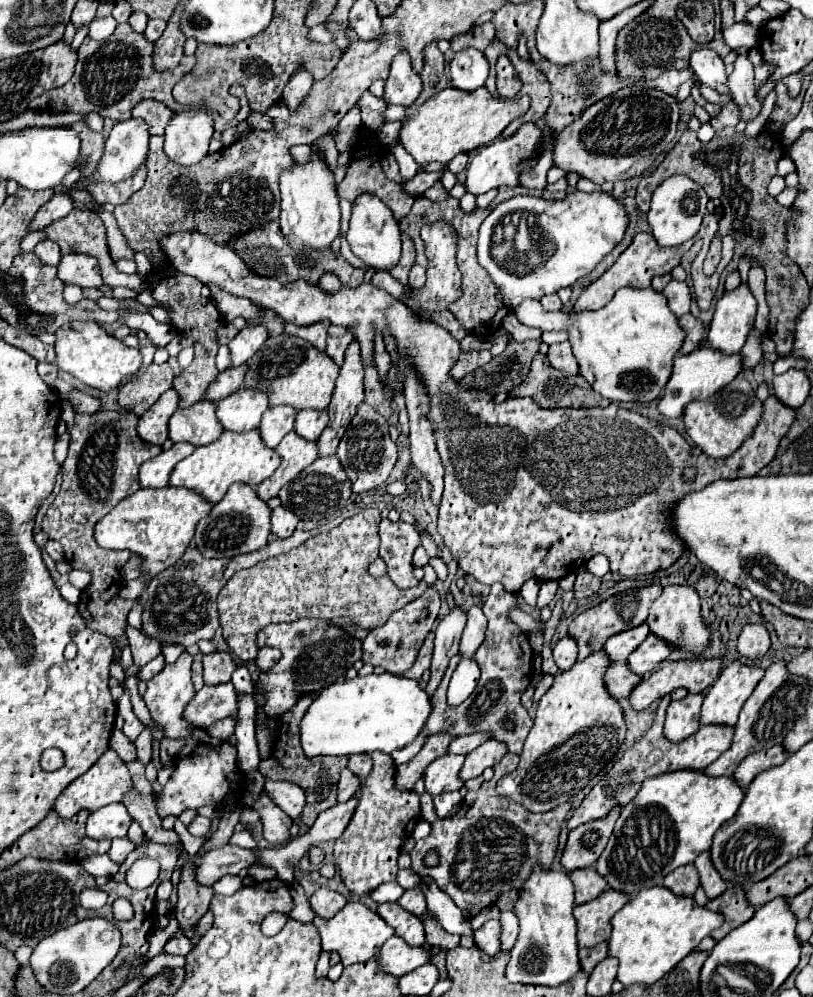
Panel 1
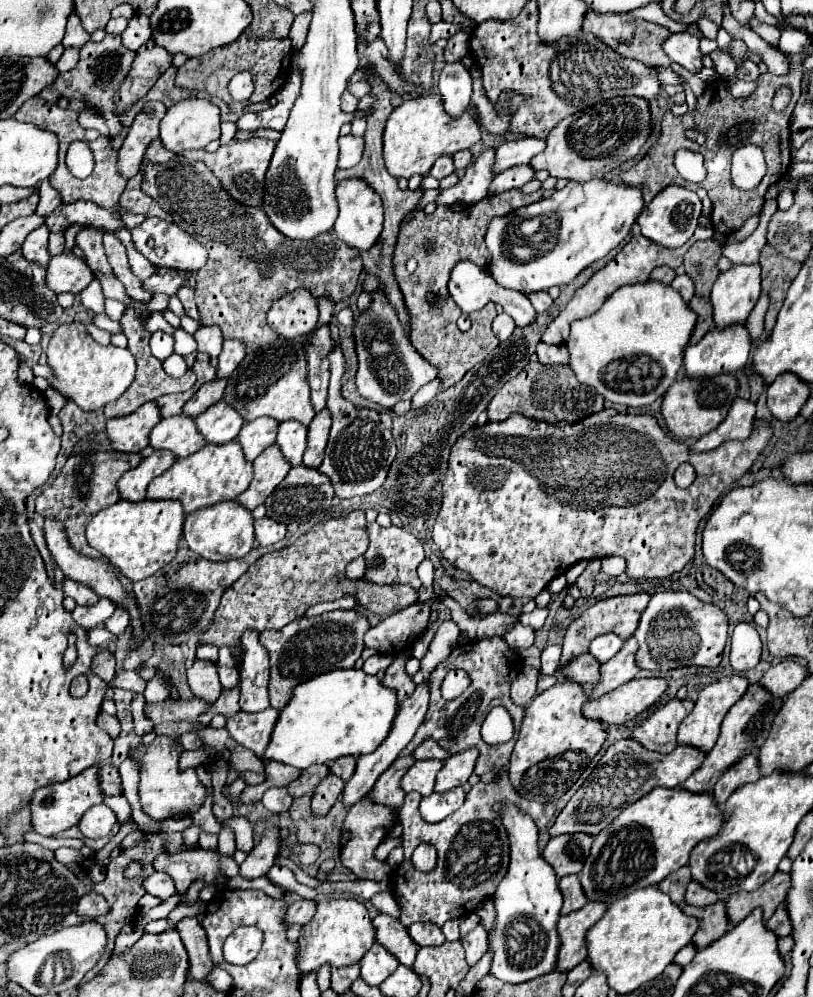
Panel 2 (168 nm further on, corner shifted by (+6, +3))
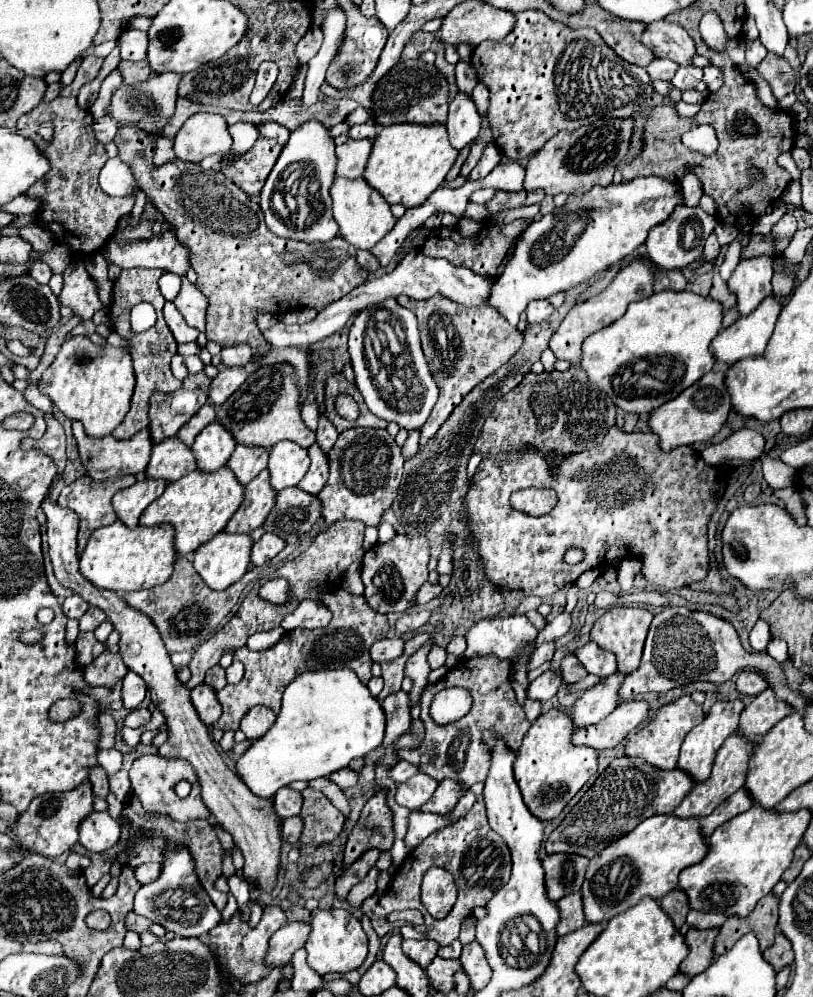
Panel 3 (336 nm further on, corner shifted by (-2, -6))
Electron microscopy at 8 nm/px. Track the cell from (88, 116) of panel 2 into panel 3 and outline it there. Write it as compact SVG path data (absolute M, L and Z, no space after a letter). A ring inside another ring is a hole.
M118 156L110 158L104 164L104 168L100 172L100 188L108 196L116 196L116 198L134 196L140 190L136 178L132 178L128 166Z

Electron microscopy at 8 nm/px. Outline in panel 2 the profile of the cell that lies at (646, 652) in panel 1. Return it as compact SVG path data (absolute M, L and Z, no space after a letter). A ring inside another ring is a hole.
M630 637L624 643L622 651L602 665L602 679L590 697L600 697L638 675L640 667L636 665L636 649L638 649L636 639Z

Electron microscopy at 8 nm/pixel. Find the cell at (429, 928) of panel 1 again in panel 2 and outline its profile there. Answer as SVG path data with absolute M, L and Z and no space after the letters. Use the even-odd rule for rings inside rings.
M412 923L408 927L408 933L414 939L414 943L420 945L420 947L424 947L424 945L442 945L446 941L442 929L438 925L432 925L432 923Z

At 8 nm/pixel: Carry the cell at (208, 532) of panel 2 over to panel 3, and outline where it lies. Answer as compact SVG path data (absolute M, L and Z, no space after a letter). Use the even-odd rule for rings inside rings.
M220 532L196 550L194 570L212 590L226 590L246 574L252 544L248 534Z

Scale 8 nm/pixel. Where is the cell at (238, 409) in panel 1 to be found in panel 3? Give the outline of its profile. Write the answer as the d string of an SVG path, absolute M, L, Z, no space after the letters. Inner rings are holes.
M212 422L196 436L192 444L192 454L200 472L214 472L228 462L234 448L236 442L232 434L222 424Z

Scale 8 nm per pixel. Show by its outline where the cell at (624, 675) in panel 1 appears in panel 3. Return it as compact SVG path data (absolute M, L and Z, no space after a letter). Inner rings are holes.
M568 654L568 656L564 656L562 658L562 662L560 662L560 674L562 674L562 678L564 678L564 682L568 682L568 684L574 684L574 682L580 682L582 678L586 678L588 676L588 672L584 670L584 666L580 666L580 662L576 660L576 656L572 656L572 654Z

